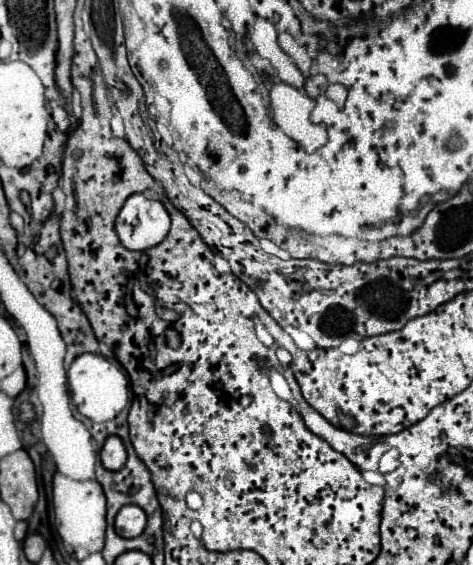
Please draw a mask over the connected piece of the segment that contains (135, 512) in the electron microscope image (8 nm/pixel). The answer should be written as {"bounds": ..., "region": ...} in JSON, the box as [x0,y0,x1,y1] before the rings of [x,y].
{"bounds":[116,505,146,537],"region":[[[128,505],[128,507],[122,507],[116,515],[116,533],[120,537],[136,537],[144,531],[146,527],[146,515],[140,507],[136,505]]]}

